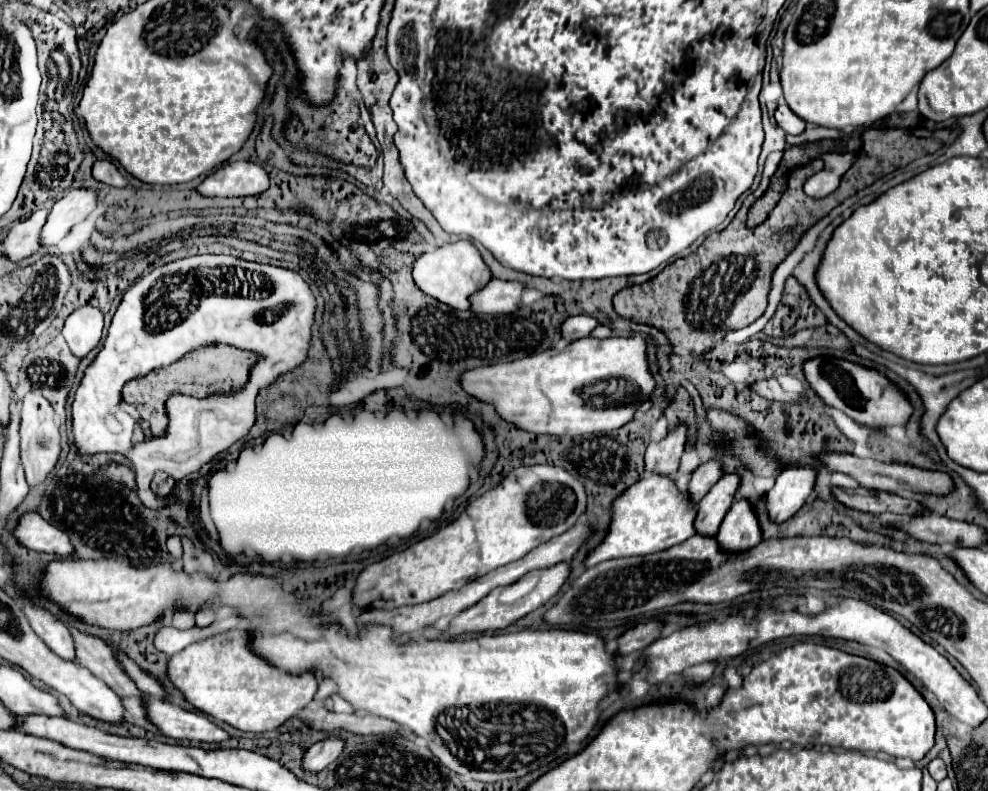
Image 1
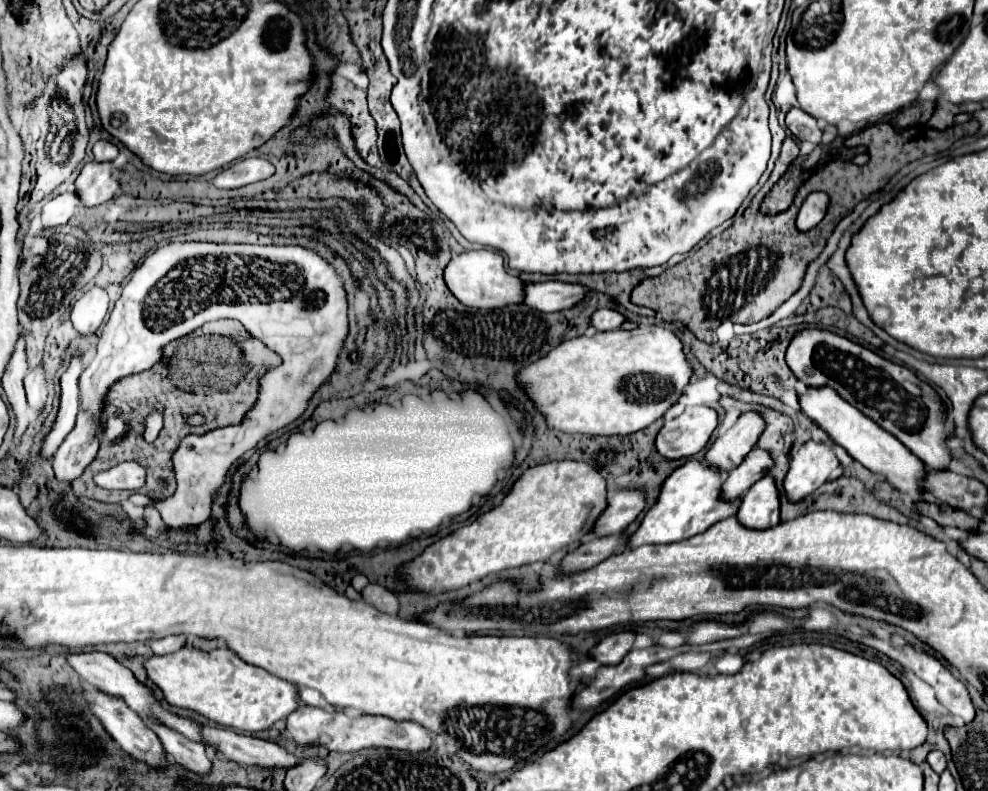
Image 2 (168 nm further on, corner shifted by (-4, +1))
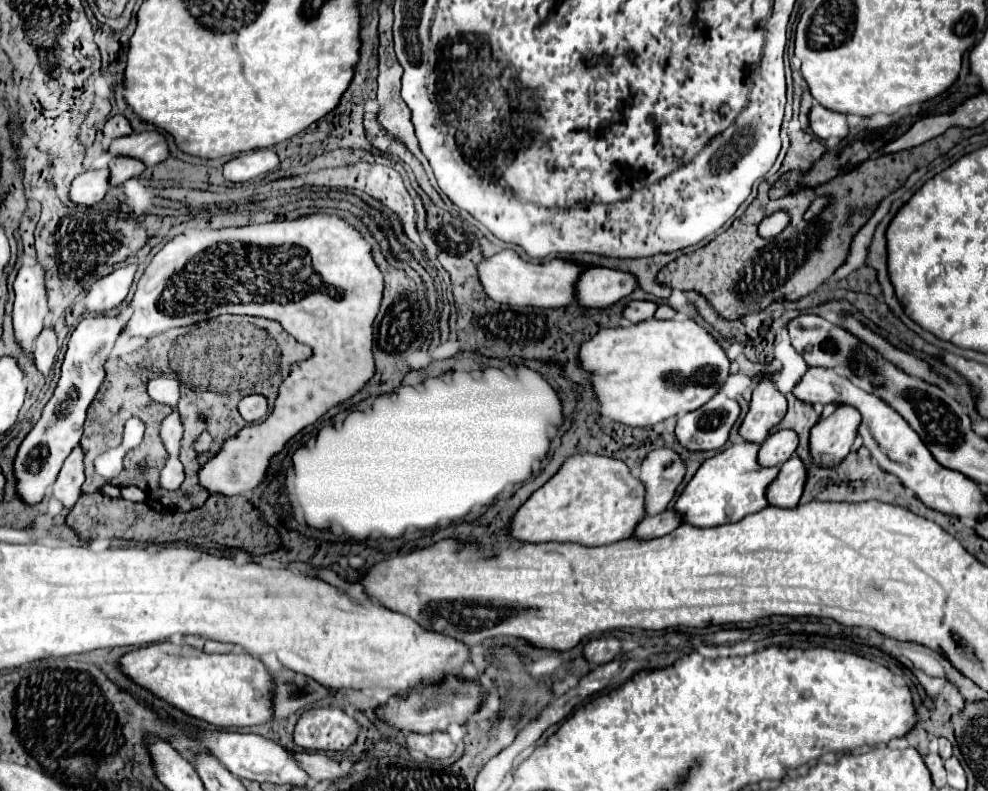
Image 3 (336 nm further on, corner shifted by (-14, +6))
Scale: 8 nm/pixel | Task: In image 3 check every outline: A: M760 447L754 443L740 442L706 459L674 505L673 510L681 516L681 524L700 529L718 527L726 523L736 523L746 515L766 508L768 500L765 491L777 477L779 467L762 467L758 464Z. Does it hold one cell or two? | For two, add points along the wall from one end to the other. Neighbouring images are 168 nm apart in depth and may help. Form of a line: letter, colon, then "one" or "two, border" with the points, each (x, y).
A: one

